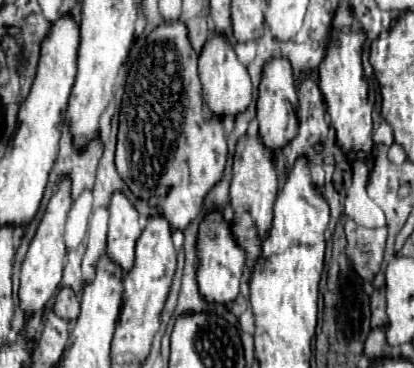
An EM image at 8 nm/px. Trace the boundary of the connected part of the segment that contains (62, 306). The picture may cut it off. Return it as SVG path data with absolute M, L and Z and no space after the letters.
M61 288L55 296L55 304L53 304L53 312L63 318L63 320L75 320L79 314L79 302L77 296L71 288Z

